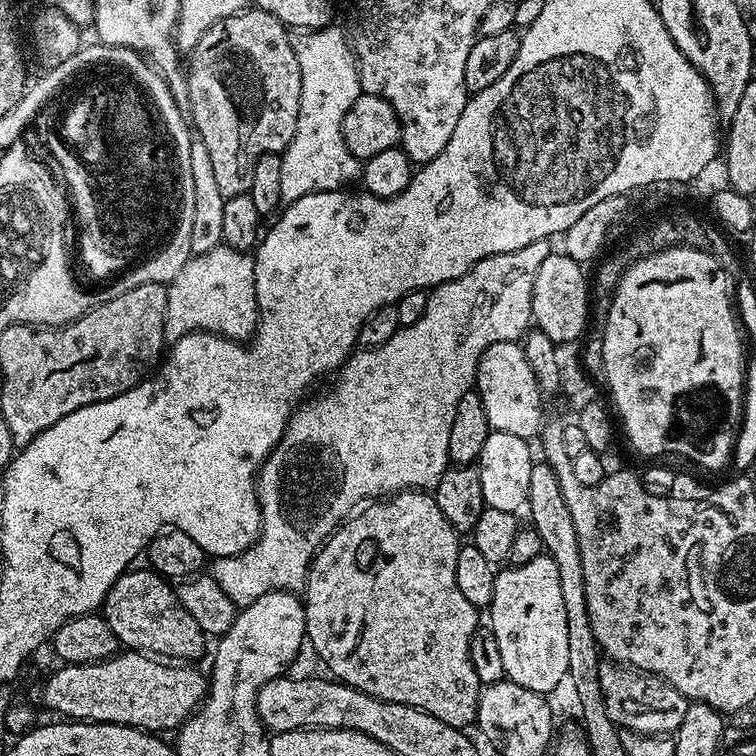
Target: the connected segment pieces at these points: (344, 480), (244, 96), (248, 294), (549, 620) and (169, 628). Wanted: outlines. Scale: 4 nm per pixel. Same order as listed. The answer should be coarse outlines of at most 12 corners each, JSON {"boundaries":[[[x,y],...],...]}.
{"boundaries":[[[548,240],[482,258],[353,351],[210,575],[299,593],[361,505],[435,489],[458,398],[533,323]],[[252,6],[186,64],[186,108],[218,190],[294,138],[289,29]],[[219,246],[167,285],[164,339],[256,330],[256,262]],[[552,557],[504,566],[486,609],[504,675],[555,693],[570,662]],[[133,567],[110,586],[105,622],[125,649],[196,662],[204,631],[173,585]]]}

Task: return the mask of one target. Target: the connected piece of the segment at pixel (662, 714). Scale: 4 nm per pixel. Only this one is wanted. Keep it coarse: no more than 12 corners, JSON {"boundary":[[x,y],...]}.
{"boundary":[[600,665],[606,714],[620,728],[675,733],[689,701],[660,676]]}

